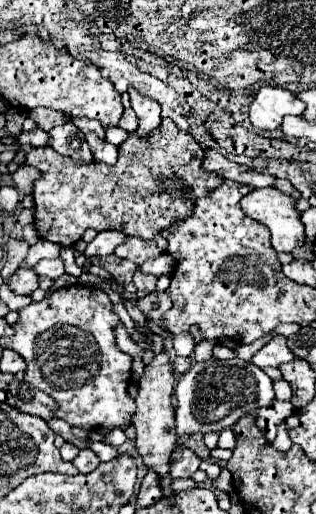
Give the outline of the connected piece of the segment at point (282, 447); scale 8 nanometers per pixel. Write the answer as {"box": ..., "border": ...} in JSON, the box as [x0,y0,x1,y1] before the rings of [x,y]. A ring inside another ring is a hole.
{"box":[272,421,293,452],"border":[[[283,421],[279,425],[277,436],[272,444],[277,450],[284,451],[284,452],[290,449],[290,447],[292,446],[293,443],[289,438],[285,421]]]}

